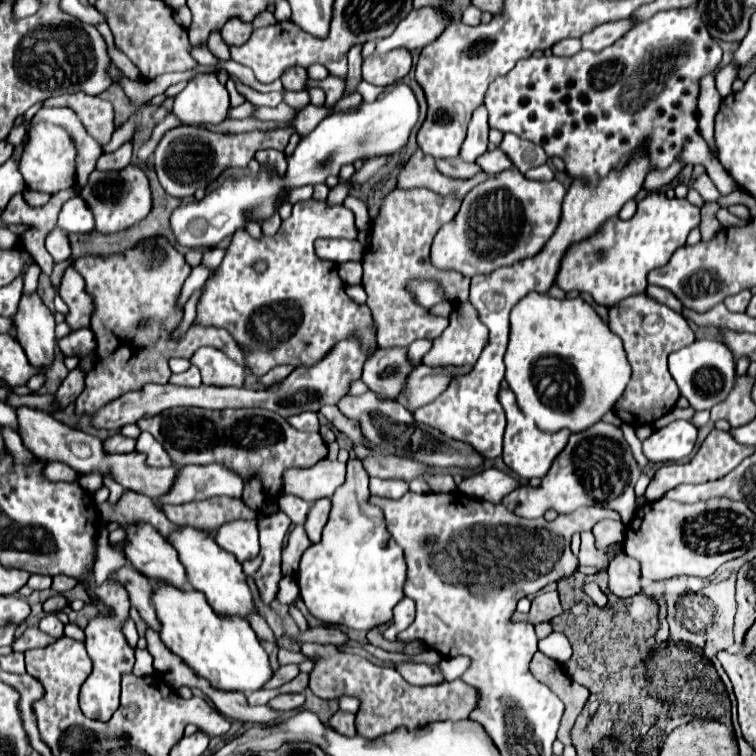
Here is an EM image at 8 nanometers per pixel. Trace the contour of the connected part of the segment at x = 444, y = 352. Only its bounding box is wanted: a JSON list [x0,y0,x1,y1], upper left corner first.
[423,302,487,365]

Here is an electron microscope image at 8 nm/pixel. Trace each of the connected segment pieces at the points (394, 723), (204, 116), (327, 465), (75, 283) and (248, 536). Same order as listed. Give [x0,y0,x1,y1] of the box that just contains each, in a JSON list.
[[301,644,477,738],[173,74,229,124],[279,458,345,502],[59,268,95,330],[217,520,259,562]]

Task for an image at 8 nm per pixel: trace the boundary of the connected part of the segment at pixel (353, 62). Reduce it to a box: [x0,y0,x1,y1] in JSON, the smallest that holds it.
[345,46,361,96]

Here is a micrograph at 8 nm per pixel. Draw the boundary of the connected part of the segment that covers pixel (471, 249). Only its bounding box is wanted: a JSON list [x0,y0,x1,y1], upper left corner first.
[431,166,567,276]

